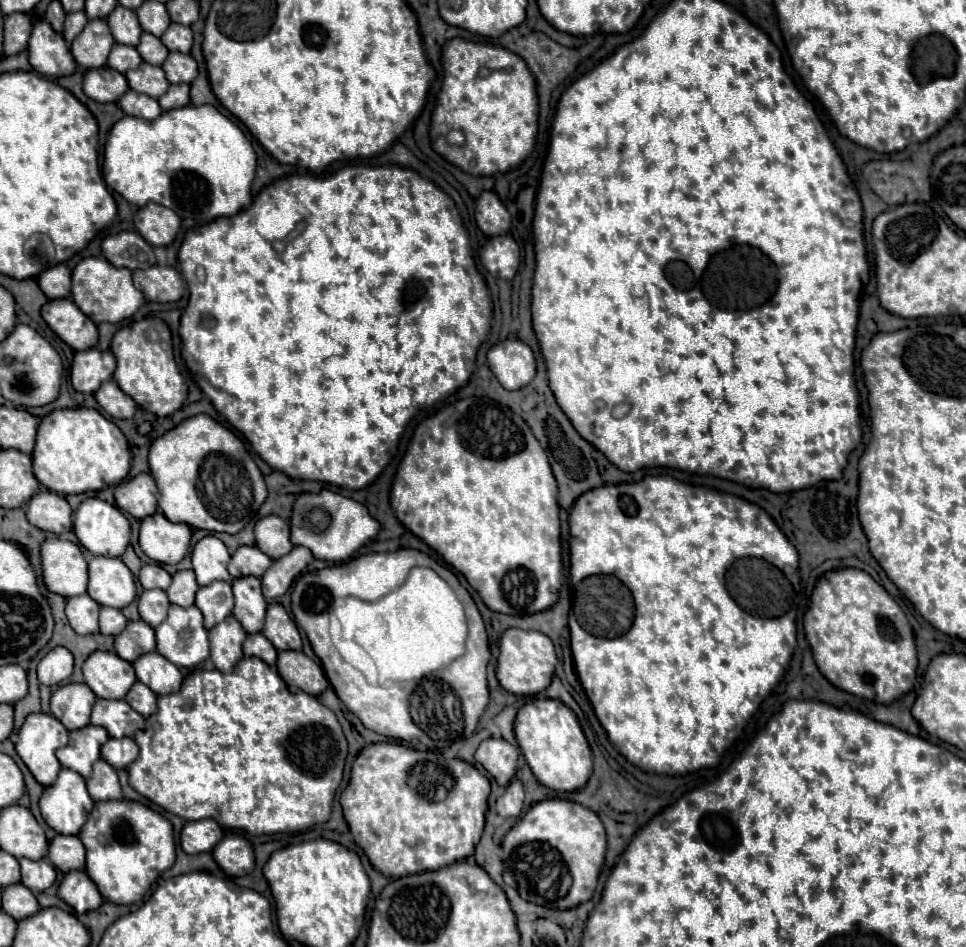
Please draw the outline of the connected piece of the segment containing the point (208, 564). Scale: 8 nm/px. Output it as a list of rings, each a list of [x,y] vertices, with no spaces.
[[[214,535],[202,537],[192,549],[192,567],[196,573],[198,585],[210,585],[212,581],[232,581],[226,565],[230,553],[226,545]]]

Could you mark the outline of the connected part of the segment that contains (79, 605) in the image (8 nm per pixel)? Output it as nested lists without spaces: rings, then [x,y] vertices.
[[[88,593],[70,597],[66,605],[66,617],[78,635],[98,633],[98,611],[100,605]]]

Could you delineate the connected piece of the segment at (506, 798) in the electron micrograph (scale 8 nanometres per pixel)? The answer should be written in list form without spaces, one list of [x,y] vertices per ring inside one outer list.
[[[512,779],[504,795],[498,797],[496,811],[502,817],[518,817],[522,813],[522,805],[524,805],[524,787],[518,779]]]

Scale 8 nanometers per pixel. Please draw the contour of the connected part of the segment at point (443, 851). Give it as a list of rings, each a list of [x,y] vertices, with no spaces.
[[[372,743],[368,747],[364,747],[358,753],[358,757],[354,759],[350,783],[346,785],[346,789],[340,795],[340,805],[344,809],[344,819],[350,825],[354,841],[364,849],[372,867],[378,869],[380,873],[384,873],[386,877],[404,877],[406,873],[422,873],[426,869],[442,869],[442,867],[446,867],[454,861],[468,859],[474,853],[474,847],[480,841],[482,831],[484,831],[484,815],[486,815],[486,809],[488,809],[488,795],[490,795],[490,781],[474,765],[470,765],[462,759],[446,759],[442,753],[416,751],[416,749],[404,747],[400,743]]]

